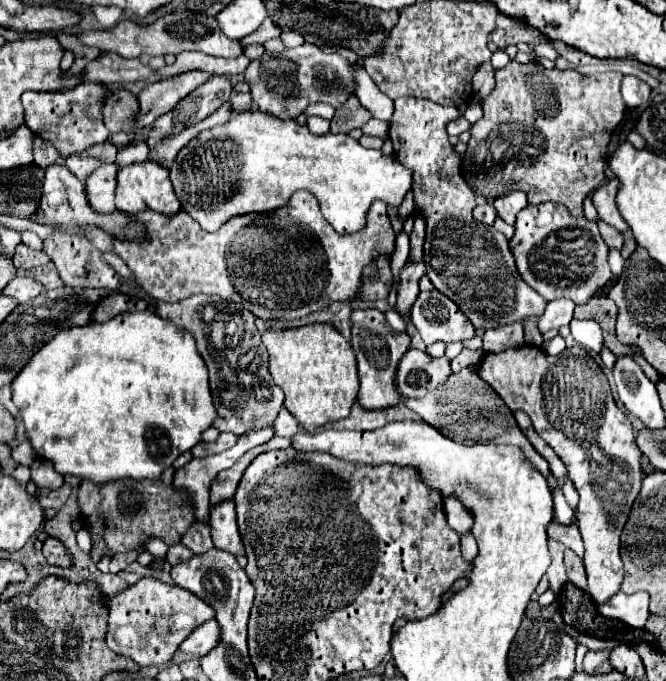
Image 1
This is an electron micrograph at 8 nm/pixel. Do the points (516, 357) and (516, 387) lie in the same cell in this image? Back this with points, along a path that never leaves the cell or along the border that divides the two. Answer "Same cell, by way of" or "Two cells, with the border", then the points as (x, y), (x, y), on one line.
Same cell, by way of (513, 372)

